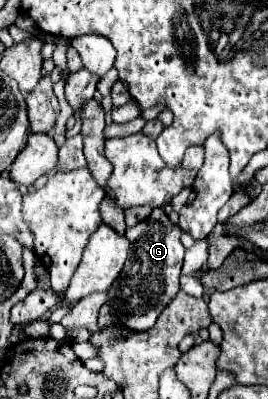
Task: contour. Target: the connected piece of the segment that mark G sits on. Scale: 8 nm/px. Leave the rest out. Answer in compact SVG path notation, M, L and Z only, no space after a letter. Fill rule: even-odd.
M155 208L147 220L127 228L125 238L131 242L129 260L125 262L119 280L115 280L111 290L107 290L107 302L99 310L99 328L125 326L133 332L145 332L155 326L159 314L179 292L179 276L185 254L179 240L181 228L175 226L161 208Z

